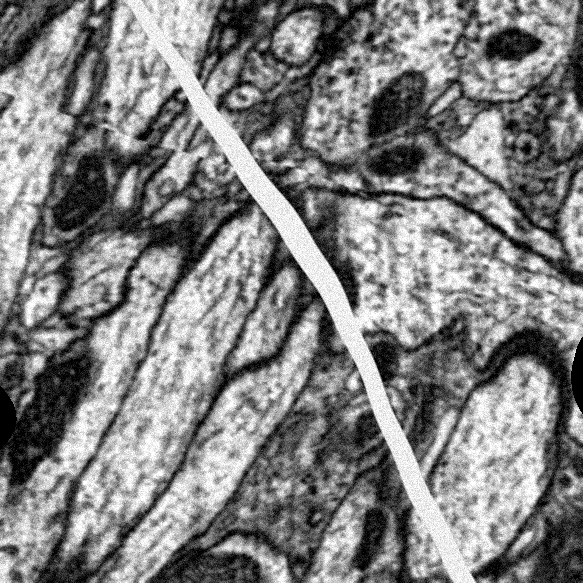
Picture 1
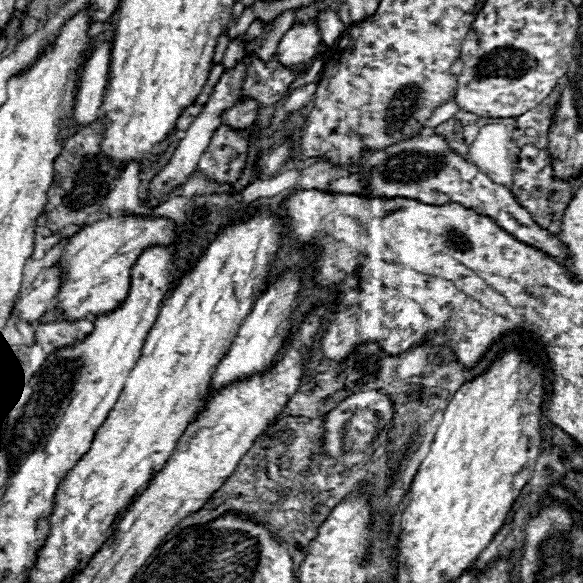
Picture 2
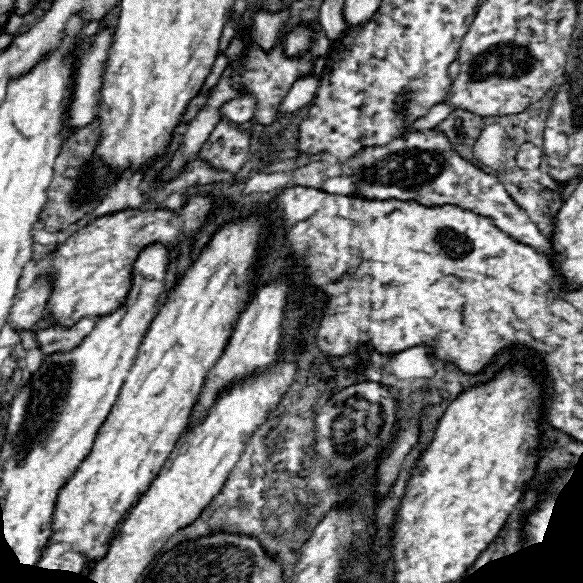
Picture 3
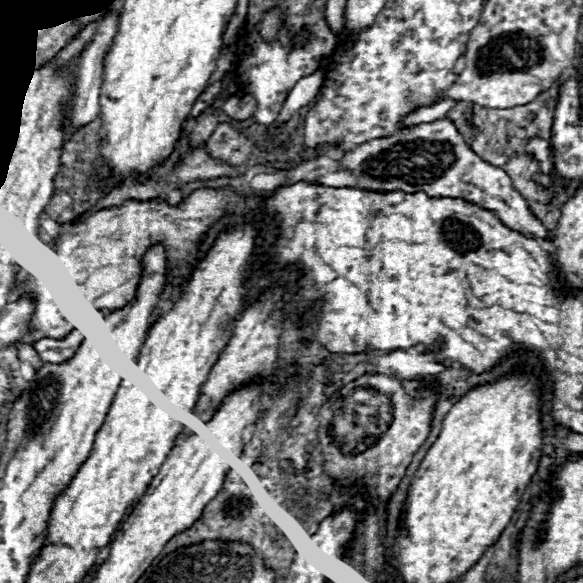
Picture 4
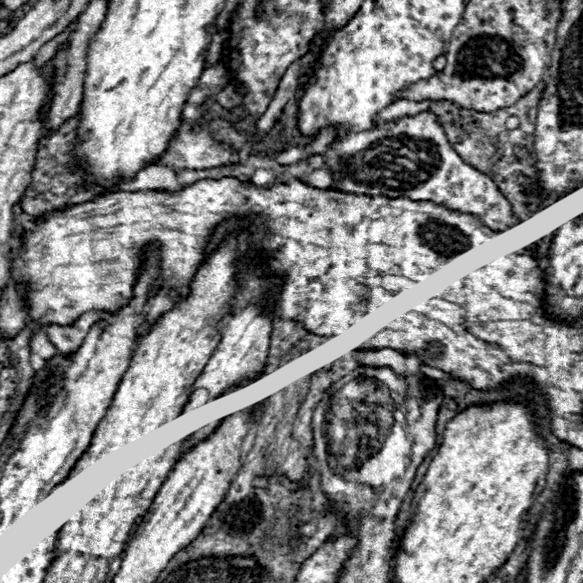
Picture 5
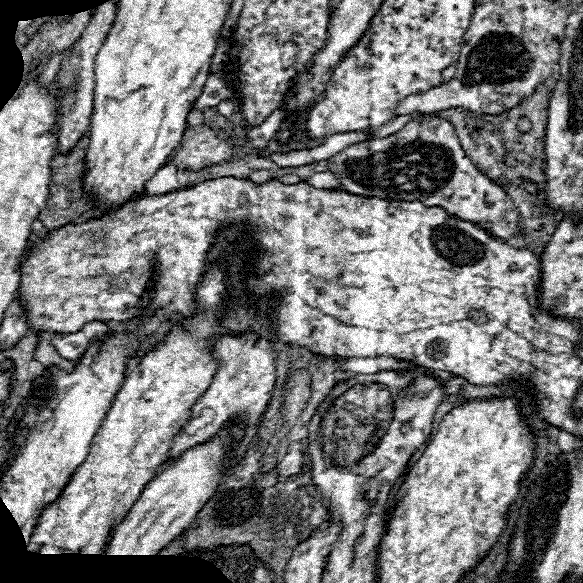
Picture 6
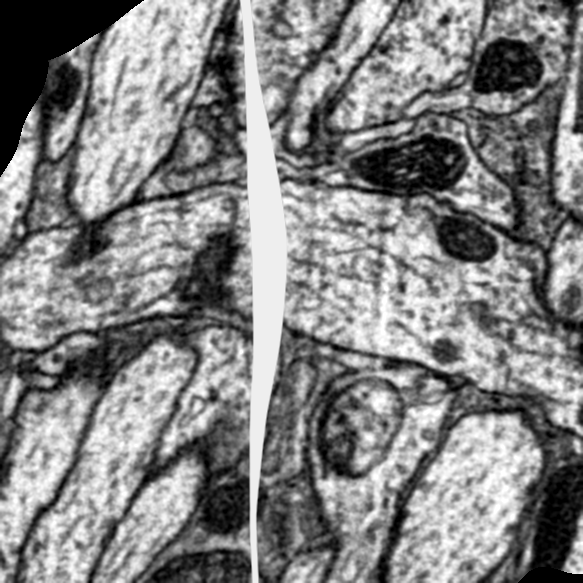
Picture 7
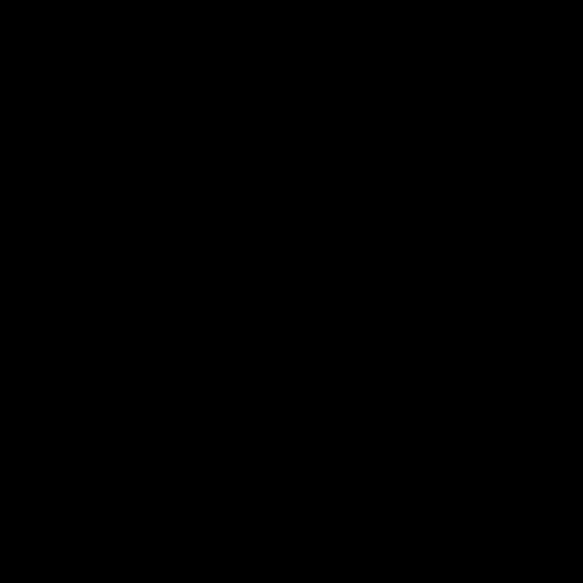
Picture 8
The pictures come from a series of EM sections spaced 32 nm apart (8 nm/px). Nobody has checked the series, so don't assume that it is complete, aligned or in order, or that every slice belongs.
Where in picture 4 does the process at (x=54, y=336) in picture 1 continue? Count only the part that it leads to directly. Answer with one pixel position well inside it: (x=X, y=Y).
(x=52, y=352)

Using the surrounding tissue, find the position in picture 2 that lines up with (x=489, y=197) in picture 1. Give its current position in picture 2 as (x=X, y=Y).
(x=497, y=204)

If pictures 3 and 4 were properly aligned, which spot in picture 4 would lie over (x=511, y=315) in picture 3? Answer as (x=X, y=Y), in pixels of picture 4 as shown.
(x=516, y=310)

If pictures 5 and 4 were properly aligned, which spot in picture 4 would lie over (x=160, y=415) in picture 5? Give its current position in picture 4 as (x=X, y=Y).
(x=159, y=426)

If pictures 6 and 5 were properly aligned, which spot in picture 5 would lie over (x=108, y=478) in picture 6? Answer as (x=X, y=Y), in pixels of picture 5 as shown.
(x=123, y=484)

